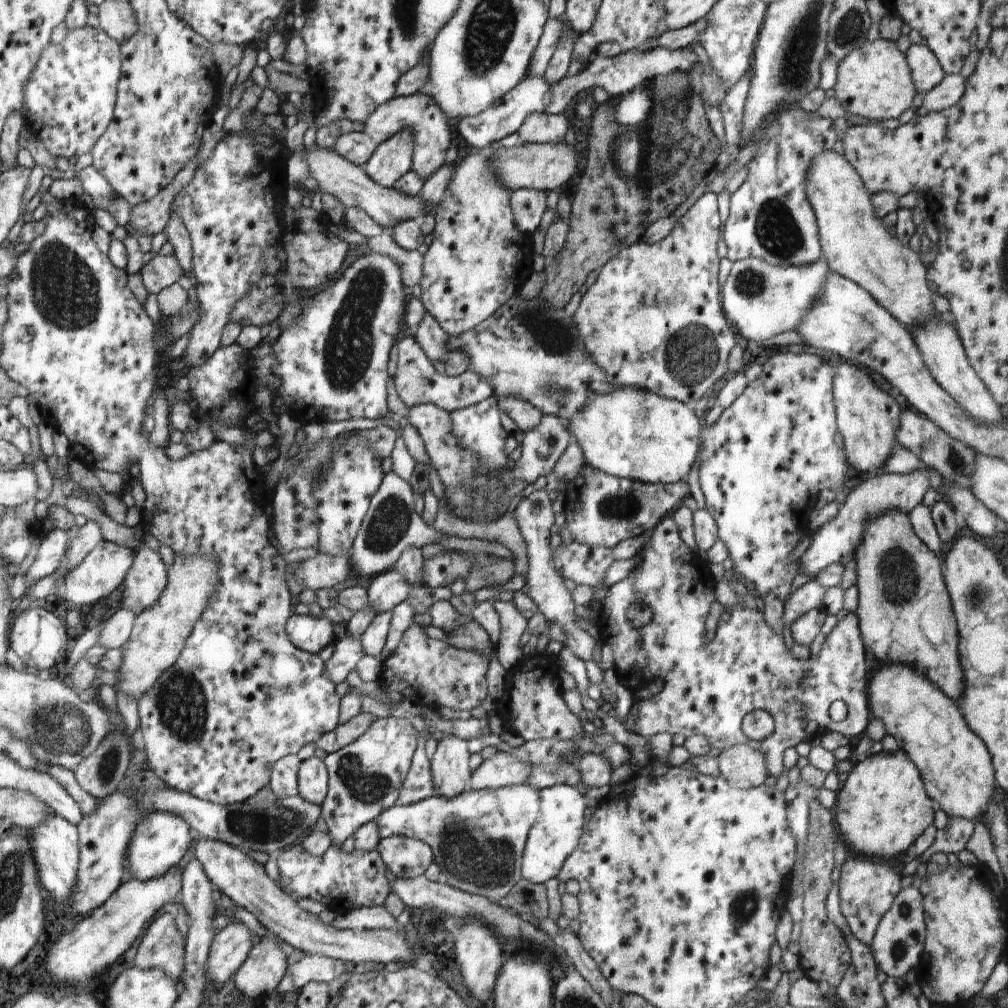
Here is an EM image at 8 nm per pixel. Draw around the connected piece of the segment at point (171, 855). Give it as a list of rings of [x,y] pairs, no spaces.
[[[148,811],[146,816],[138,822],[136,830],[131,836],[130,846],[127,850],[128,868],[127,878],[146,882],[152,878],[162,876],[172,866],[180,862],[180,858],[190,848],[190,824],[184,818],[176,816],[174,812]]]

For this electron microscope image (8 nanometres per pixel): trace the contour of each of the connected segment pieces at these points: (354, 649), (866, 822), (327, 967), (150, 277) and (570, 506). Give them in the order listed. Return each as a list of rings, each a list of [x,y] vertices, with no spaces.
[[[347,635],[334,642],[334,654],[324,664],[324,670],[328,672],[328,678],[332,678],[332,682],[338,685],[346,681],[350,672],[356,671],[358,661],[365,655],[361,638]]]
[[[900,748],[897,751],[885,751],[868,755],[854,764],[842,789],[838,790],[834,812],[834,822],[838,833],[848,844],[848,850],[854,854],[878,856],[882,860],[890,860],[899,854],[907,854],[907,848],[914,845],[915,840],[933,824],[933,800],[926,794],[922,777],[916,765]]]
[[[318,954],[304,956],[296,964],[288,965],[286,974],[292,976],[294,989],[300,991],[310,982],[329,984],[346,970],[346,962]]]
[[[174,255],[154,257],[145,264],[139,274],[150,295],[157,295],[160,290],[177,283],[180,276],[186,274]]]
[[[588,463],[582,465],[579,474],[566,484],[567,504],[564,511],[571,538],[589,547],[609,549],[628,537],[634,538],[652,530],[662,518],[672,515],[682,506],[684,498],[690,496],[686,479],[672,484],[643,483],[606,474]]]

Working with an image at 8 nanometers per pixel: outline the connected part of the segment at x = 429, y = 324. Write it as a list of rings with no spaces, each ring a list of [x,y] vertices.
[[[424,313],[414,337],[432,364],[436,361],[444,362],[445,356],[448,354],[448,335],[430,313]]]

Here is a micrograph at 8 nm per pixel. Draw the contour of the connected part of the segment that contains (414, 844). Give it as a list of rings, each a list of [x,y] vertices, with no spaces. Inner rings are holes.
[[[408,836],[380,839],[378,852],[396,879],[425,875],[430,864],[435,862],[432,848],[428,844]]]

